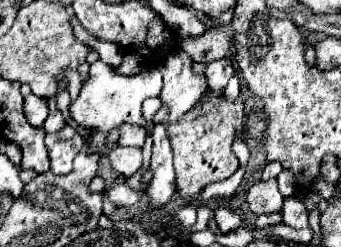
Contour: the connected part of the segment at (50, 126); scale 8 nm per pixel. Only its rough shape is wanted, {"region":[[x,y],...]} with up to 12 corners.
{"region":[[49,100],[49,116],[43,124],[47,134],[65,126],[55,100]]}

